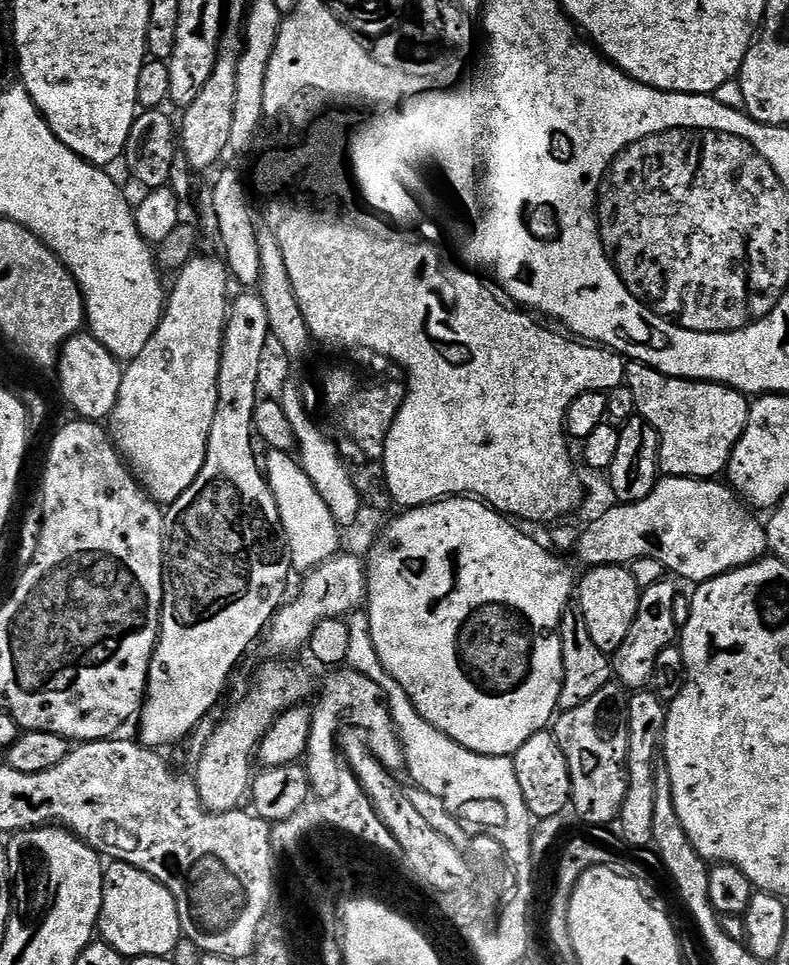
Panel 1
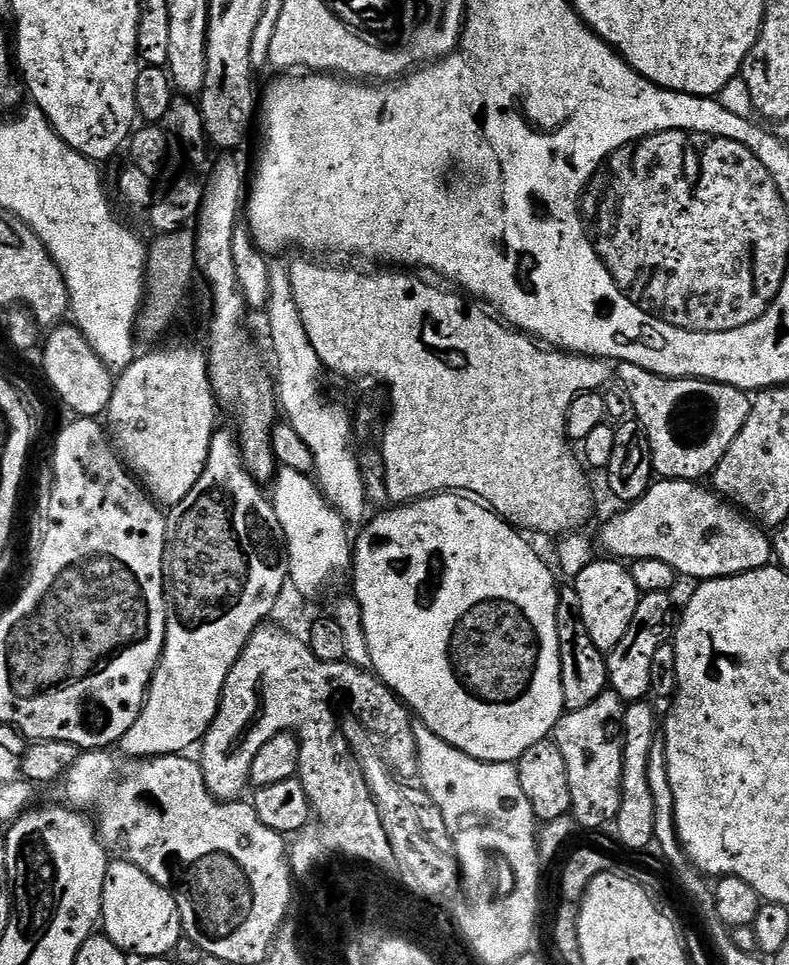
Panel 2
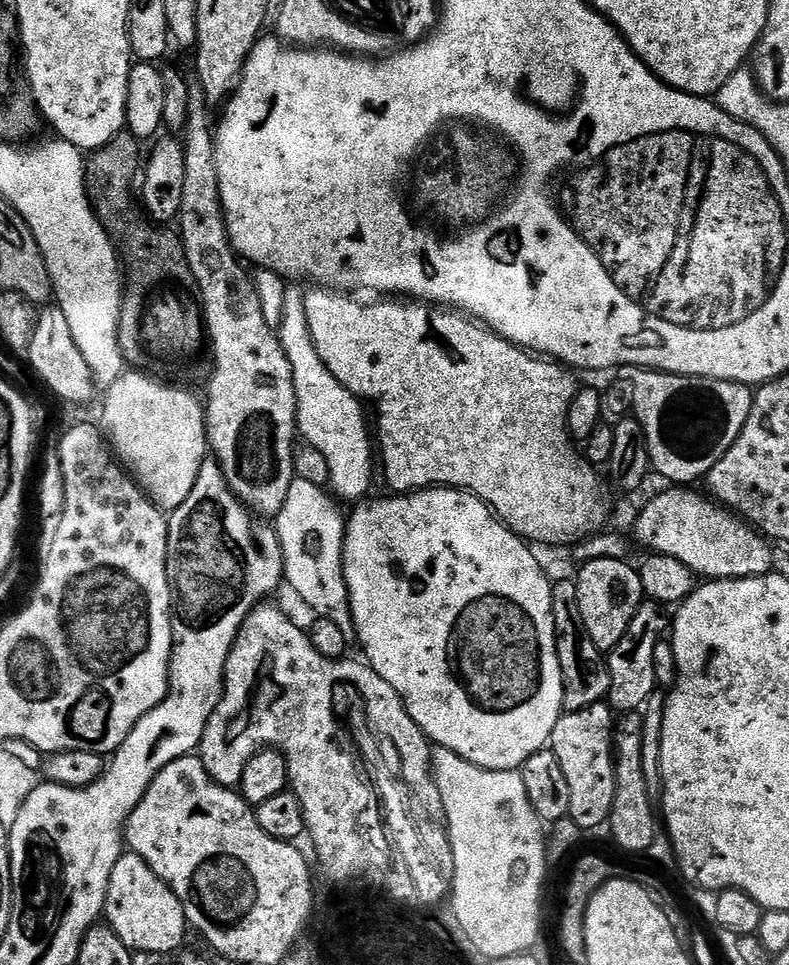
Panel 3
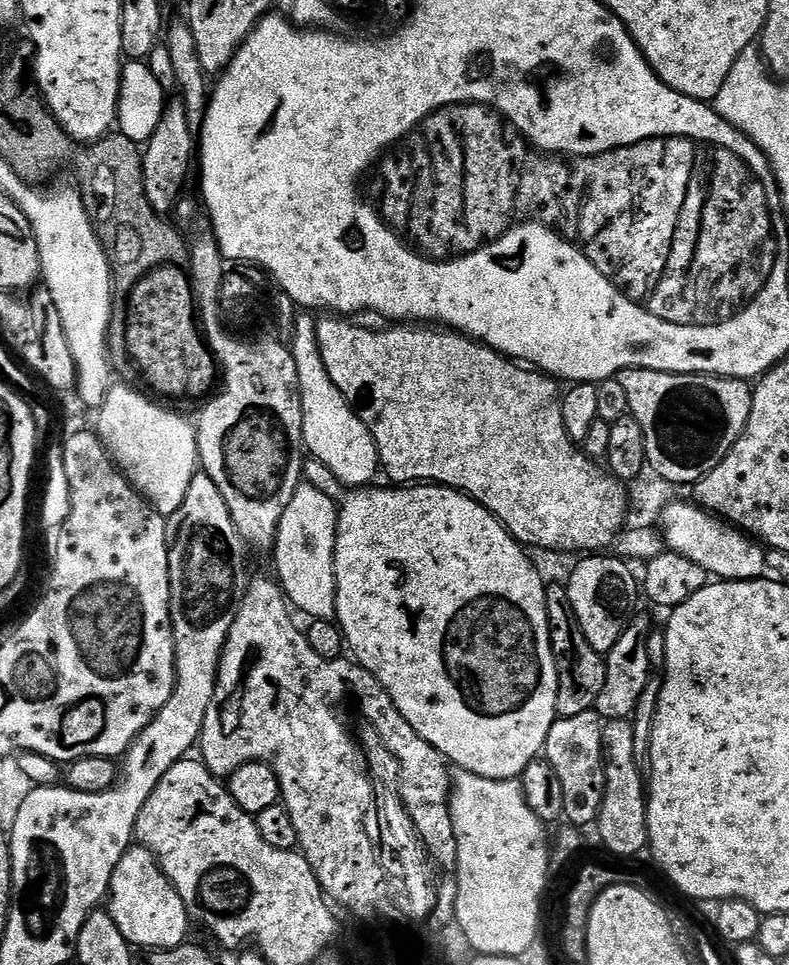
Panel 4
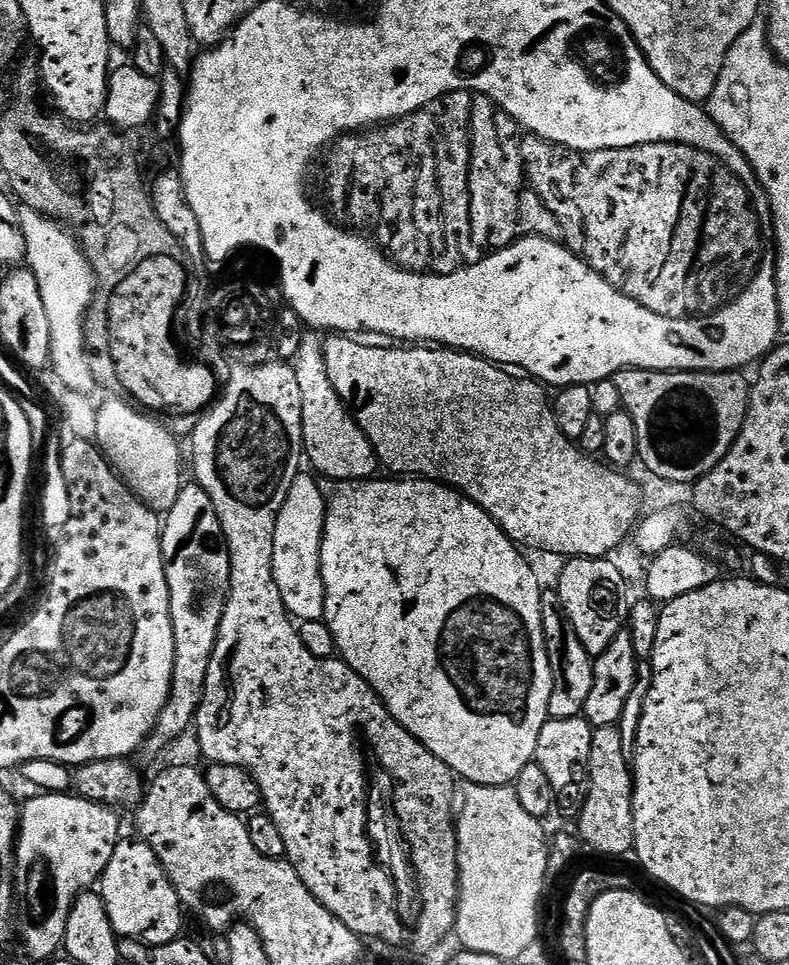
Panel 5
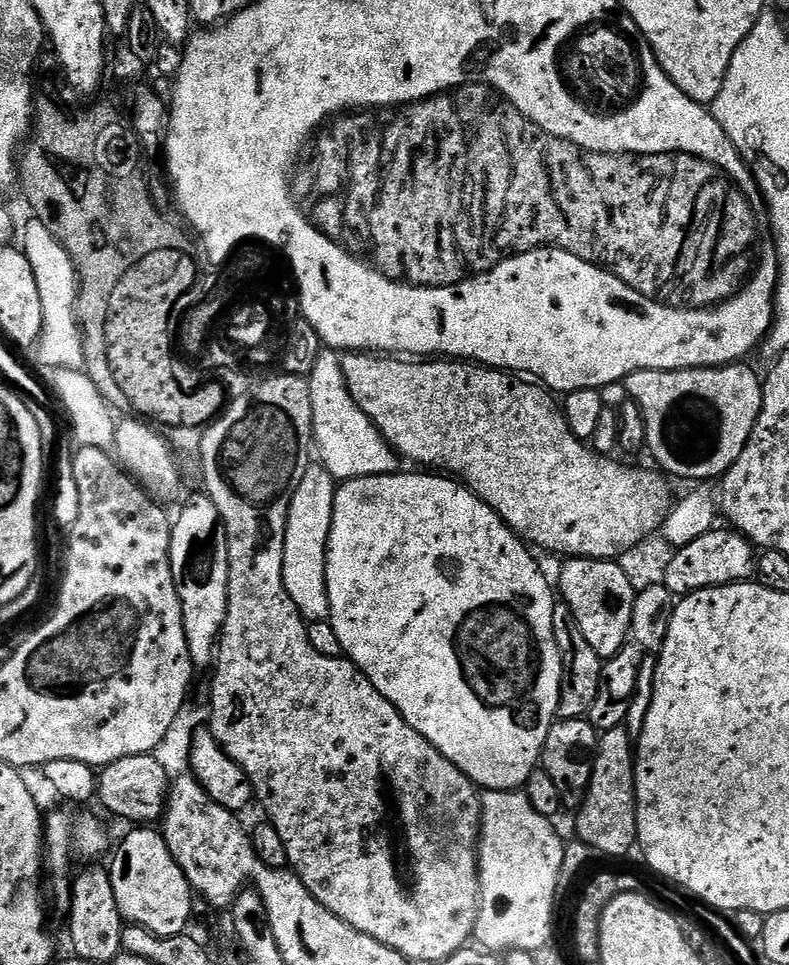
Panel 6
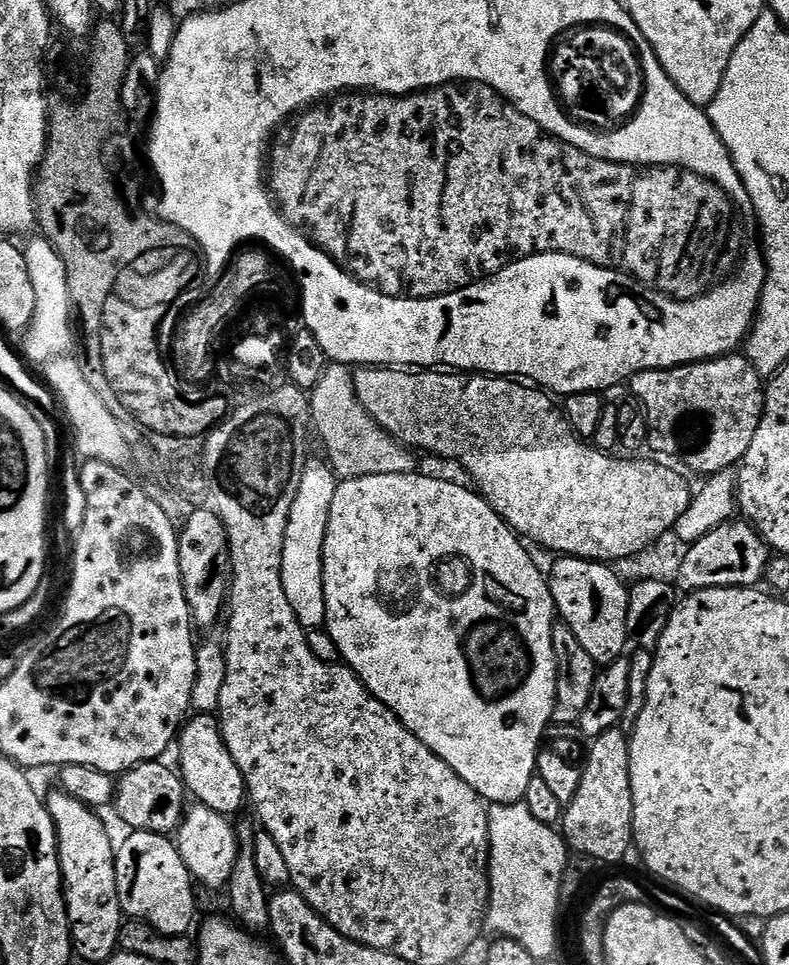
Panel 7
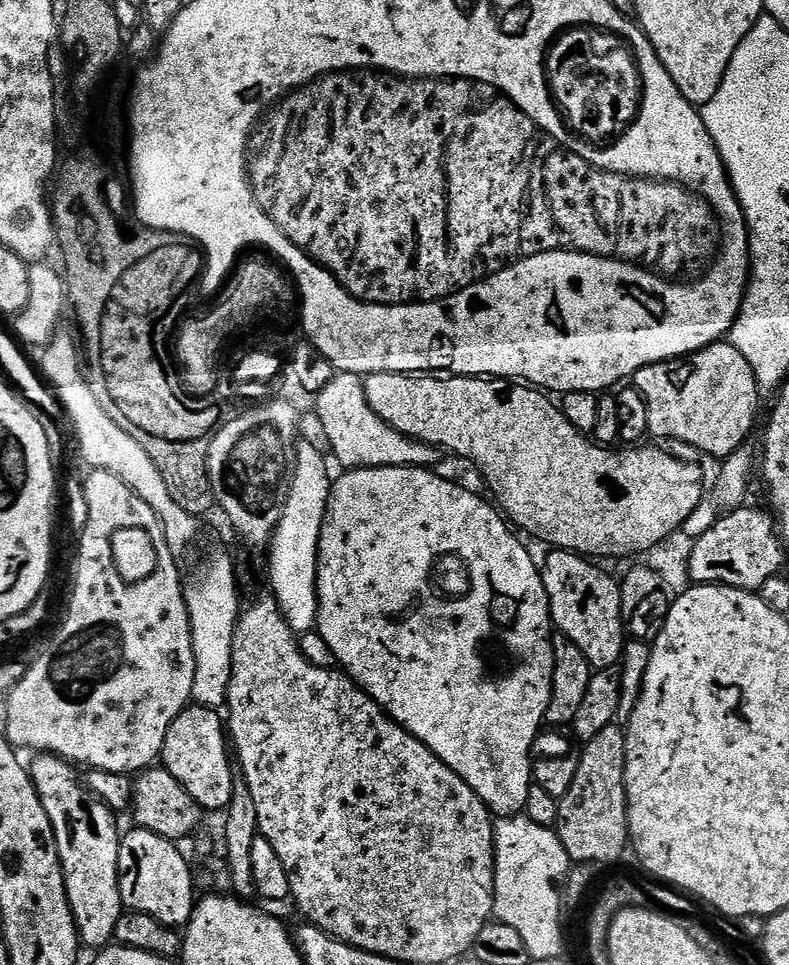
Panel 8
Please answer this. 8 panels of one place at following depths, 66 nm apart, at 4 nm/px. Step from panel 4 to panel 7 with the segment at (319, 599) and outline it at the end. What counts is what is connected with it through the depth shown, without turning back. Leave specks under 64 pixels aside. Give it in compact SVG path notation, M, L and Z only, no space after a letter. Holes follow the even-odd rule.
M323 459L312 460L303 465L294 485L290 518L284 531L284 549L282 550L282 586L294 614L305 630L321 627L324 624L326 604L324 602L324 575L322 558L324 557L324 539L330 514L330 502L334 502L334 490L338 477Z

